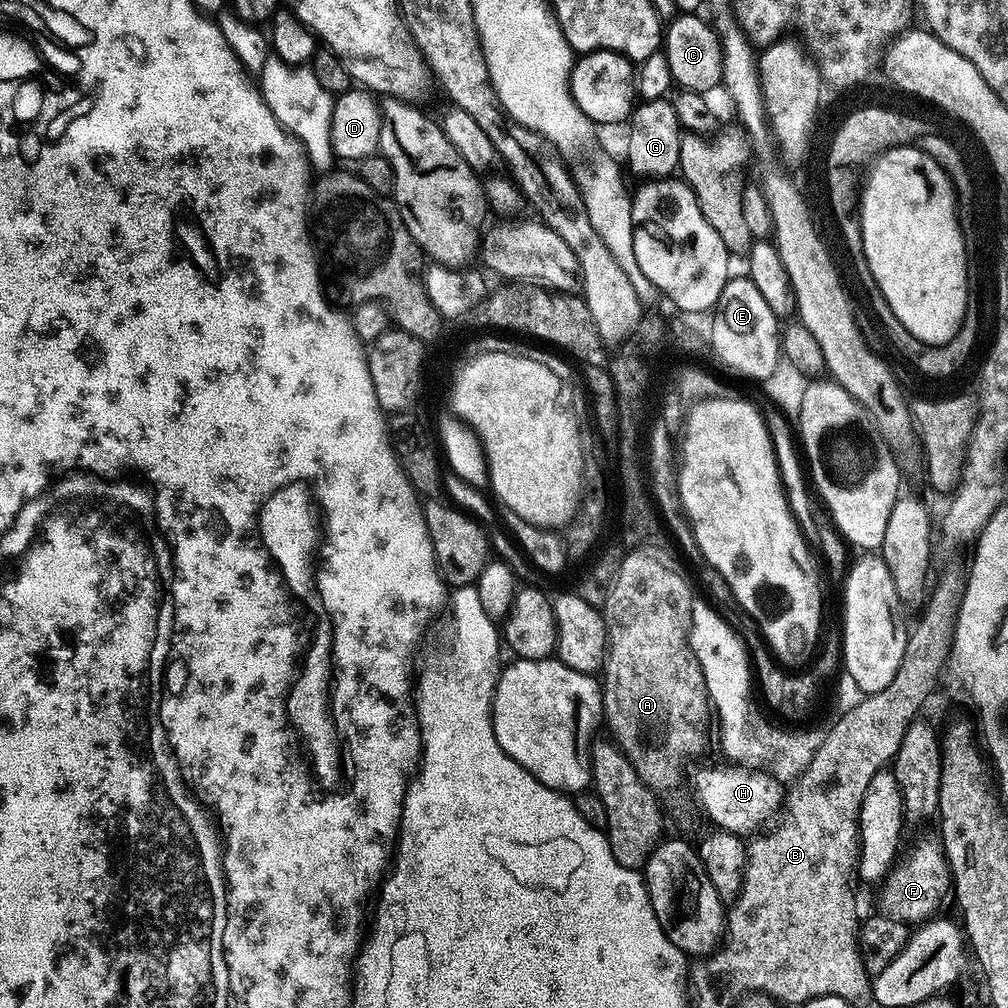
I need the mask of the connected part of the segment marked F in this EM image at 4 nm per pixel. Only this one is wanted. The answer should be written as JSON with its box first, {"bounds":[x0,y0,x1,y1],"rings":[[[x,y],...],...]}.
{"bounds":[880,843,950,922],"rings":[[[939,843],[933,844],[916,844],[908,852],[908,857],[904,861],[897,863],[895,867],[884,876],[882,886],[884,889],[880,892],[880,904],[885,913],[890,916],[896,917],[898,920],[905,922],[924,922],[929,918],[937,915],[936,907],[944,900],[944,895],[949,895],[950,892],[950,869],[948,860],[944,856],[944,849]]]}

